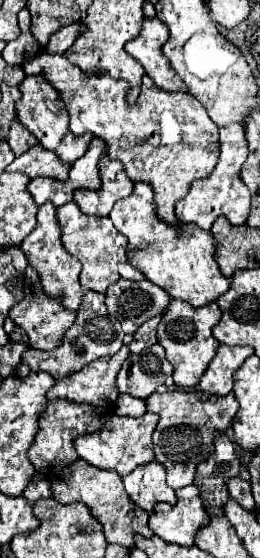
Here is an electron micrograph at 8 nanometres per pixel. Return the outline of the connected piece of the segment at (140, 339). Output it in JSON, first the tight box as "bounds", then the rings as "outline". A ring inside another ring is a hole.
{"bounds":[129,316,161,354],"outline":[[[161,316],[149,318],[135,334],[133,334],[133,342],[129,344],[131,354],[139,354],[143,348],[149,348],[157,342],[157,324],[159,324]]]}

